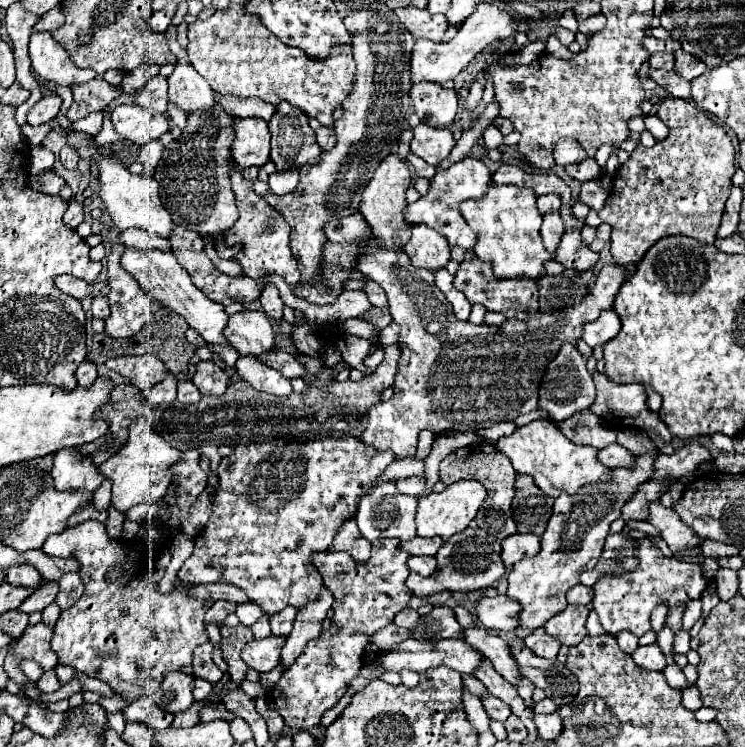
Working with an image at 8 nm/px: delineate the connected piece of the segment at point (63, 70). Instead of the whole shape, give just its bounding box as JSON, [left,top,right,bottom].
[28,31,96,87]

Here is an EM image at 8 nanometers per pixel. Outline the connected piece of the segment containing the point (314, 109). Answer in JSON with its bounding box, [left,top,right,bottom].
[188,3,356,129]

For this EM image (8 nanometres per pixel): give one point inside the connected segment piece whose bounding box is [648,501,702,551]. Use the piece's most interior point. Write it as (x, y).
(678, 535)

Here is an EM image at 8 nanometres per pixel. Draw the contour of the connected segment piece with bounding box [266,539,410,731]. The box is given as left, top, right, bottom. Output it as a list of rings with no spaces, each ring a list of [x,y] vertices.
[[[392,539],[374,541],[372,555],[362,565],[356,565],[346,553],[314,553],[312,561],[334,595],[334,615],[330,629],[324,631],[322,637],[310,641],[294,665],[284,669],[278,685],[266,691],[266,697],[284,717],[286,727],[312,731],[320,723],[322,713],[336,705],[350,679],[358,675],[362,667],[362,653],[370,635],[392,623],[396,613],[408,609],[410,593],[404,585],[410,573],[406,565],[408,555],[398,549],[398,543],[400,541]]]

